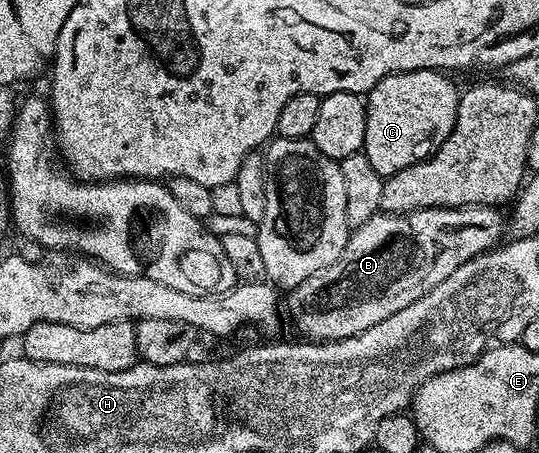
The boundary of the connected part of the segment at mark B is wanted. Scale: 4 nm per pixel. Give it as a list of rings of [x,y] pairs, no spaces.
[[[476,206],[473,208],[419,208],[415,212],[384,212],[380,211],[379,215],[369,218],[369,222],[365,222],[365,226],[354,229],[347,237],[347,245],[341,254],[341,258],[337,258],[337,262],[333,262],[333,266],[325,266],[325,270],[317,270],[317,274],[313,274],[309,278],[305,278],[305,282],[301,282],[296,288],[290,289],[285,296],[285,308],[291,311],[291,320],[299,327],[300,337],[306,338],[311,342],[330,342],[332,340],[344,340],[350,336],[361,334],[365,330],[369,330],[369,326],[377,326],[377,322],[385,322],[385,318],[389,318],[393,314],[397,314],[401,310],[405,310],[405,306],[409,306],[413,302],[417,302],[425,294],[429,294],[429,290],[433,290],[437,286],[441,286],[441,282],[445,282],[445,278],[449,278],[449,274],[453,274],[453,270],[457,270],[457,266],[461,266],[465,262],[469,262],[474,256],[482,256],[484,252],[496,247],[500,243],[499,235],[505,232],[505,216],[503,216],[498,207],[495,206]]]

